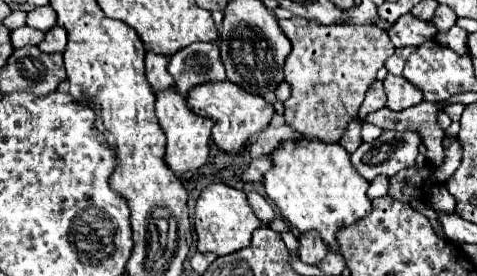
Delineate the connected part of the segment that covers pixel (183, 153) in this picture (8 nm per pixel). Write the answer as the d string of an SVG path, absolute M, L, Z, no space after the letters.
M173 89L157 95L157 117L159 117L159 125L165 129L165 135L167 135L167 147L165 147L167 167L175 175L203 167L209 157L213 121L199 117L199 115L193 115L193 111L189 111L185 99Z

